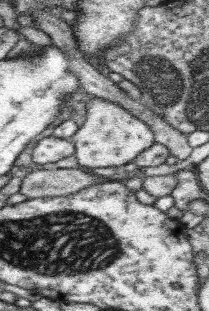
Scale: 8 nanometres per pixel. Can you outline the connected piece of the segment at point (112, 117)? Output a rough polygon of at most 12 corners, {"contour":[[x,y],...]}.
{"contour":[[86,103],[70,141],[78,167],[119,167],[154,145],[129,110]]}

